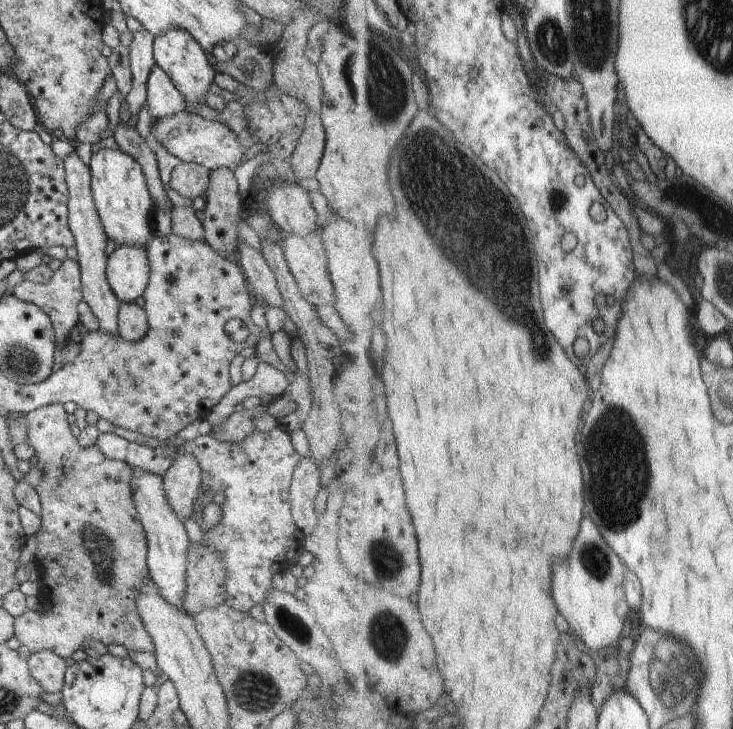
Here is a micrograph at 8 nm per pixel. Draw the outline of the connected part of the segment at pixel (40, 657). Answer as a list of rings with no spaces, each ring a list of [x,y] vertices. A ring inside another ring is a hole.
[[[38,650],[27,658],[32,676],[41,684],[46,692],[60,692],[66,670],[65,660],[51,650]]]

